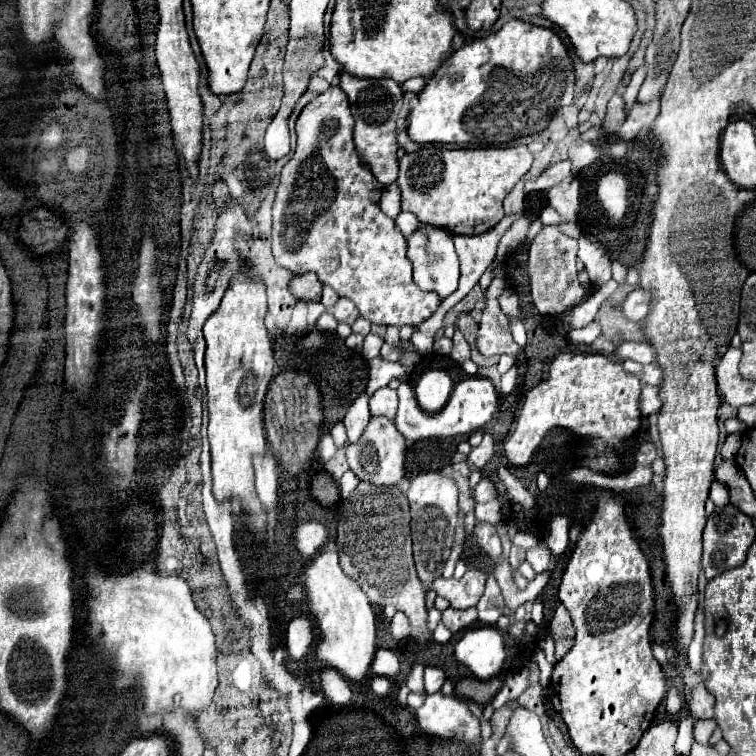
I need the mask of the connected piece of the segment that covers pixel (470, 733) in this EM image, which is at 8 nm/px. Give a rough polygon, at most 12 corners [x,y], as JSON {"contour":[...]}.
{"contour":[[427,694],[425,734],[481,744],[479,718],[459,696]]}

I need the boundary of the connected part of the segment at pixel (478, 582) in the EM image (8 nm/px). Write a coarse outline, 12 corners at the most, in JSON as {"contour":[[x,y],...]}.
{"contour":[[467,570],[461,580],[433,582],[437,596],[463,610],[477,606],[487,574]]}

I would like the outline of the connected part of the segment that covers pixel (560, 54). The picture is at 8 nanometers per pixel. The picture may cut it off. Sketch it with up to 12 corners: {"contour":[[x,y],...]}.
{"contour":[[513,18],[409,110],[417,144],[507,144],[573,102],[561,38]]}

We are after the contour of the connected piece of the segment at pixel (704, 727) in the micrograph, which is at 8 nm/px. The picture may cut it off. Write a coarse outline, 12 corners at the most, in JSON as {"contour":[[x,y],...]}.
{"contour":[[699,720],[695,724],[695,740],[709,742],[717,728],[715,720]]}

